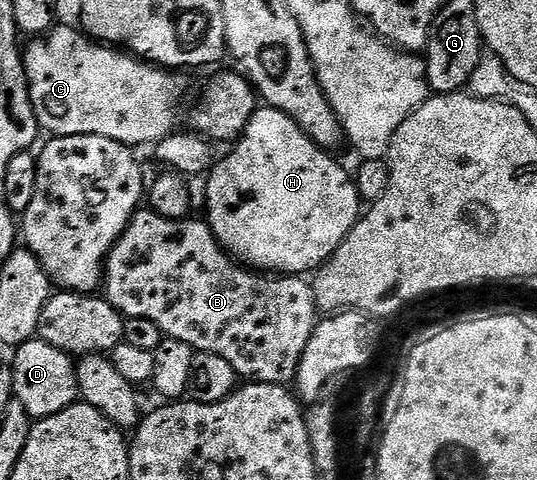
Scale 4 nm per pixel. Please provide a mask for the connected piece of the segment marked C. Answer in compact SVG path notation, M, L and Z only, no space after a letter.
M61 23L54 24L44 39L30 40L23 52L31 103L35 107L38 126L44 132L46 129L46 134L55 137L103 135L130 147L153 147L178 128L177 112L185 97L185 81L180 72L166 72L164 68L140 60L120 48L90 39L80 28L72 29Z

